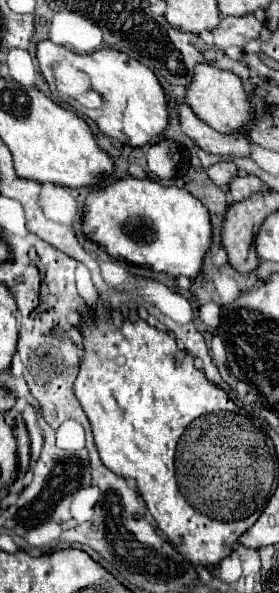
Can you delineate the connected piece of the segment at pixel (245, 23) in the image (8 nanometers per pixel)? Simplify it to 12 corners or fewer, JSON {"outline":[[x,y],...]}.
{"outline":[[221,16],[211,30],[215,46],[243,46],[259,38],[253,16]]}

